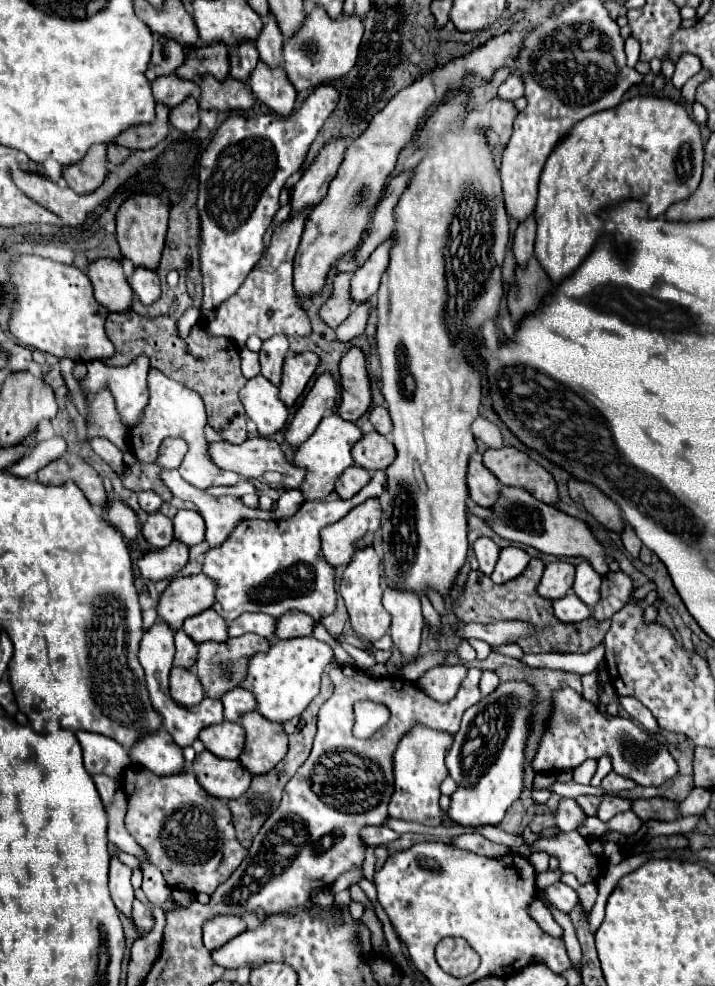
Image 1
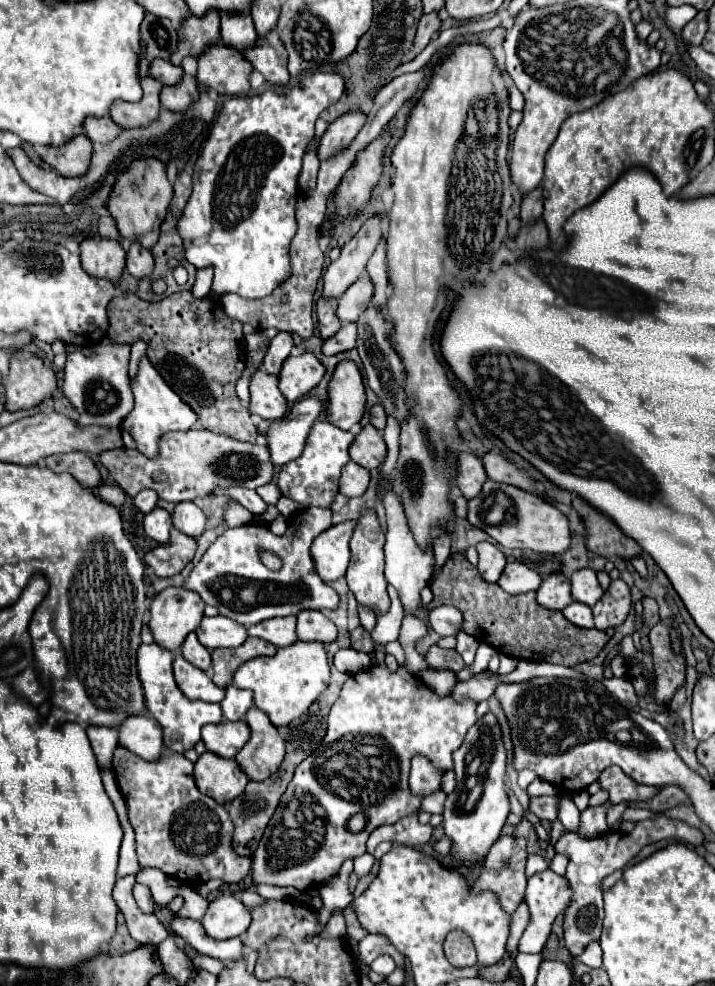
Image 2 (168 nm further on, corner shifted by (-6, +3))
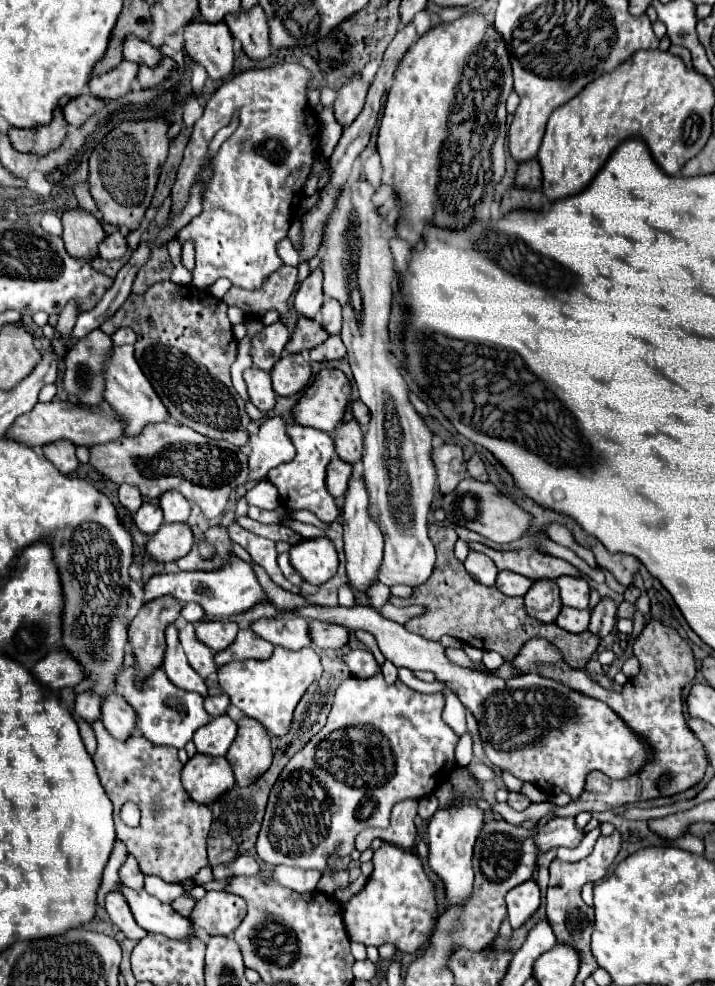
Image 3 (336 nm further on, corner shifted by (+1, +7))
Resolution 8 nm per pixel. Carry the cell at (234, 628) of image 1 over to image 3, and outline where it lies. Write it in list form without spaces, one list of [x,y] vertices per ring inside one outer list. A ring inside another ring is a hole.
[[[277,614],[273,618],[259,618],[249,626],[261,638],[267,638],[275,646],[289,650],[301,650],[311,644],[307,618],[299,614]]]

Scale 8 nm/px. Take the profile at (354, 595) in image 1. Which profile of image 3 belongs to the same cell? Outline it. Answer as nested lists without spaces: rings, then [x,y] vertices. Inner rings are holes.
[[[351,476],[349,482],[349,490],[345,496],[345,504],[343,504],[343,538],[345,538],[345,568],[347,568],[347,580],[349,586],[357,588],[359,592],[367,592],[375,582],[377,582],[377,574],[383,562],[383,534],[379,530],[379,526],[371,520],[369,512],[369,496],[365,490],[365,482]]]

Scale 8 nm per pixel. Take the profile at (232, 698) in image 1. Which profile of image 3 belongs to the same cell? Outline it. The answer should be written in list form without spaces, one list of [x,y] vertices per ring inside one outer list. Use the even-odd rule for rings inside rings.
[[[225,692],[213,694],[213,696],[207,696],[207,698],[205,698],[205,710],[207,710],[211,716],[225,714],[229,704],[231,704],[231,700],[227,700],[227,694],[225,694]]]

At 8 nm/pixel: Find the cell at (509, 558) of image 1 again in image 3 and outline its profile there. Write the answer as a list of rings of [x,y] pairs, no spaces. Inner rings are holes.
[[[499,572],[497,576],[497,588],[507,594],[507,596],[525,596],[527,590],[531,588],[531,580],[527,580],[525,576],[513,574],[513,572]]]

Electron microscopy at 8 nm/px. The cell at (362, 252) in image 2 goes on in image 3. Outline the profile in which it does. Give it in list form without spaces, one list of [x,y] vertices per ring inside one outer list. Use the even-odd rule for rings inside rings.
[[[321,266],[317,270],[313,270],[309,274],[307,280],[303,280],[299,284],[299,290],[293,298],[293,308],[301,314],[301,316],[307,316],[307,318],[317,318],[319,314],[319,308],[323,306],[323,270]]]

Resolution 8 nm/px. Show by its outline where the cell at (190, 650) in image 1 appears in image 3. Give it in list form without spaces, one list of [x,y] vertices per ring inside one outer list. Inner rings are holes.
[[[183,624],[179,628],[179,640],[183,644],[183,650],[187,654],[189,664],[193,666],[193,670],[201,676],[201,678],[211,678],[217,672],[217,666],[213,662],[213,652],[201,644],[195,636],[195,626],[193,624]]]

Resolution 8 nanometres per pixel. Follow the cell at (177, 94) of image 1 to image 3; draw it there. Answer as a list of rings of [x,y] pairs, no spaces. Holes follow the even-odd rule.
[[[127,36],[123,44],[123,58],[135,64],[147,64],[149,68],[153,68],[155,64],[159,64],[159,60],[163,60],[163,54],[157,48],[153,48],[149,42],[139,40],[135,36]]]

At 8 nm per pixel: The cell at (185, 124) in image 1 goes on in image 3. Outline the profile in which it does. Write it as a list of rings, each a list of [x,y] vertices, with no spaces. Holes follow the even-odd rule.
[[[163,58],[163,62],[157,66],[157,68],[147,68],[147,66],[141,66],[139,68],[139,86],[141,88],[155,88],[159,84],[163,84],[167,80],[167,76],[171,74],[171,70],[175,70],[177,64],[175,60],[171,58]]]

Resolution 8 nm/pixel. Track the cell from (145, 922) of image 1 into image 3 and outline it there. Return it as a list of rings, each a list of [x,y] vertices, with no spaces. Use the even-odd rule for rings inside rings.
[[[133,856],[127,858],[127,862],[119,870],[121,882],[131,890],[143,890],[143,872],[137,866],[137,860]]]

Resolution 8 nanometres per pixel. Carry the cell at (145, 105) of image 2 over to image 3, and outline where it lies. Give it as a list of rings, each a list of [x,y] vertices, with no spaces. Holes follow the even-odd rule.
[[[125,60],[123,64],[119,64],[119,68],[103,76],[93,76],[89,82],[89,90],[93,96],[99,96],[103,100],[117,100],[133,90],[137,74],[139,66]]]

